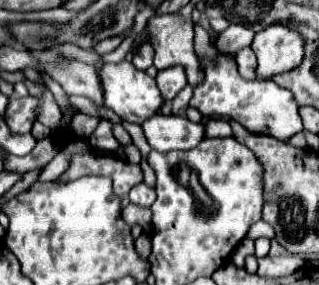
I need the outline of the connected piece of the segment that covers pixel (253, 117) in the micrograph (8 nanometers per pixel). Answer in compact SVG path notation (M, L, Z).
M219 53L215 59L201 59L201 71L203 81L195 87L195 99L191 97L189 107L195 107L203 119L209 115L227 115L235 119L239 125L243 125L253 135L269 135L275 139L291 139L295 133L303 129L299 105L295 103L295 97L289 89L279 87L275 81L247 81L239 75L235 59Z

